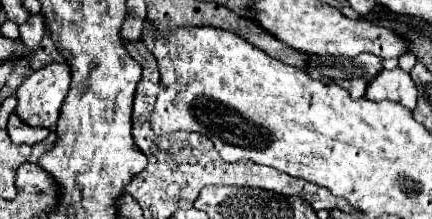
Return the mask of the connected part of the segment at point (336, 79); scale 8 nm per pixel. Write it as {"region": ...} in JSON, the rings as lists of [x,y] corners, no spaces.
{"region":[[[308,54],[306,60],[306,72],[312,80],[320,80],[324,84],[338,84],[346,88],[354,100],[364,96],[366,84],[380,70],[382,70],[382,60],[372,54],[362,54],[356,58]]]}

